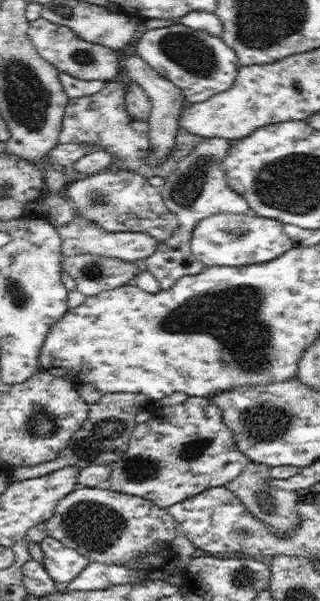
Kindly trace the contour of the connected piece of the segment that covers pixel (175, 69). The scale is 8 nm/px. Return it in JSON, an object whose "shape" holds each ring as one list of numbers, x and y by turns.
{"shape":[[180,23,148,30,132,50,158,74,178,86,184,93,185,100,190,103,204,102,211,96,228,90,234,84,241,65,235,50,221,37]]}

